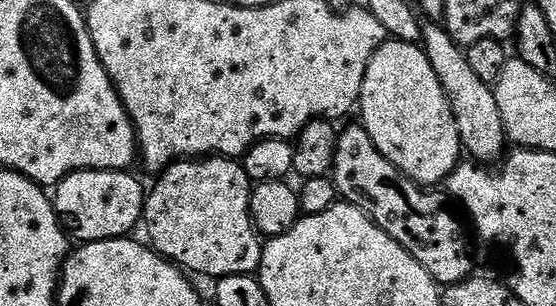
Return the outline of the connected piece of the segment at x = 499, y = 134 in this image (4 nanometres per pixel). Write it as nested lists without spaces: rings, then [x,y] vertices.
[[[426,22],[421,27],[420,47],[432,70],[436,70],[436,78],[440,78],[440,86],[448,98],[448,106],[452,106],[452,118],[456,118],[456,130],[460,134],[463,153],[479,166],[497,165],[507,151],[508,141],[500,118],[500,108],[496,106],[493,87],[475,74],[468,64],[465,51],[449,36],[441,23]]]

